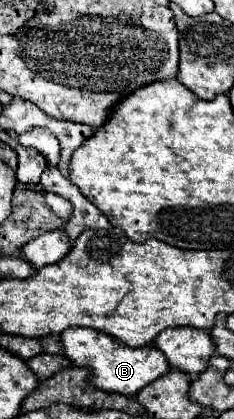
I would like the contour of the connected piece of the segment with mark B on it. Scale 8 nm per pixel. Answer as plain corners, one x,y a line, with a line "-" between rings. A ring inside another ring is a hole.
72,328
62,332
62,346
64,346
64,356
72,360
76,366
92,370
92,380
90,384
106,390
106,392
118,392
126,396
138,394
144,386
150,382
158,380
170,370
170,364
166,356
154,348
154,344
148,344
148,348
124,348
120,340
112,340
104,332
96,332
92,328

